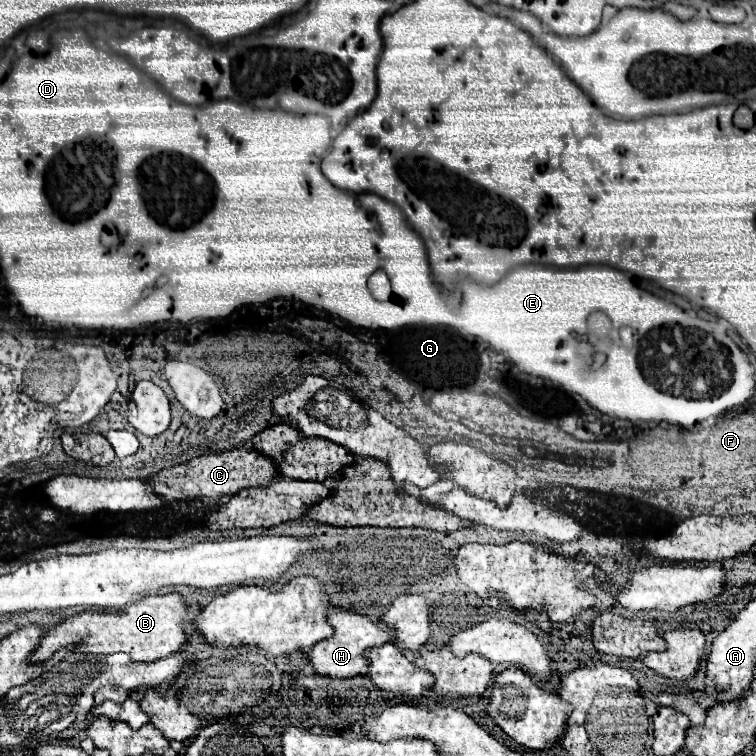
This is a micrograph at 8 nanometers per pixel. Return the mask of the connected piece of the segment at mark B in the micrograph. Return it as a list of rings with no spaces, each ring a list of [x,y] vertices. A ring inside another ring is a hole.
[[[178,594],[146,596],[118,610],[80,612],[72,618],[66,618],[58,626],[50,628],[28,660],[32,664],[42,664],[50,660],[56,650],[68,646],[74,652],[84,652],[94,656],[126,652],[134,662],[154,662],[178,652],[180,646],[186,644],[186,634],[182,630],[184,618],[186,618],[186,604]]]

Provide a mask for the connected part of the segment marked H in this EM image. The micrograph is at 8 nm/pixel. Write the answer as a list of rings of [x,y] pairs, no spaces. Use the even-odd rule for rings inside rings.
[[[342,608],[328,610],[328,624],[332,624],[334,634],[308,650],[308,660],[314,666],[314,672],[320,676],[330,676],[330,678],[366,676],[368,660],[364,660],[364,652],[372,646],[382,646],[386,642],[392,642],[392,632],[388,632],[388,628],[380,628],[380,624],[370,622],[366,616]]]

